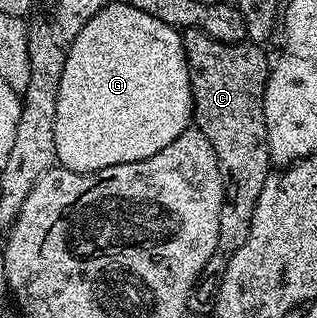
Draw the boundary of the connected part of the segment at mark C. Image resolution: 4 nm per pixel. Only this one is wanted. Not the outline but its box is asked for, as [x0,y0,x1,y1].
[181,29,272,301]

